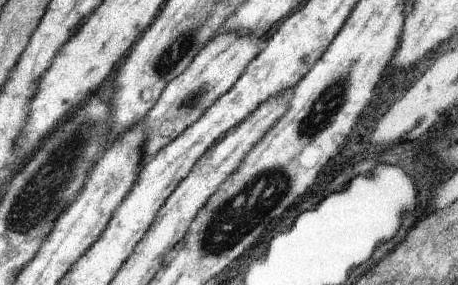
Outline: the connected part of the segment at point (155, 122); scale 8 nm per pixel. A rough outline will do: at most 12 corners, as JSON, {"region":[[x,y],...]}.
{"region":[[219,33],[142,121],[157,155],[237,85],[259,34]]}

